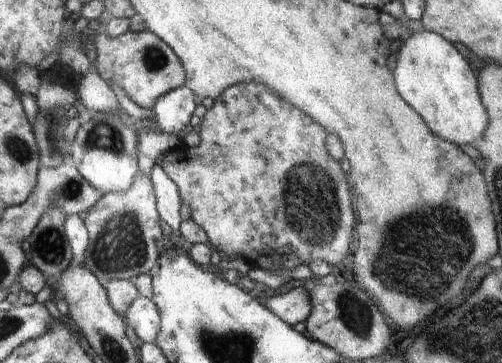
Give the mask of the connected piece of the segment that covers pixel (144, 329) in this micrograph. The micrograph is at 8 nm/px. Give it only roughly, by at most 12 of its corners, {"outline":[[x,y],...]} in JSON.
{"outline":[[139,296],[122,318],[142,342],[154,343],[161,316],[153,299]]}

